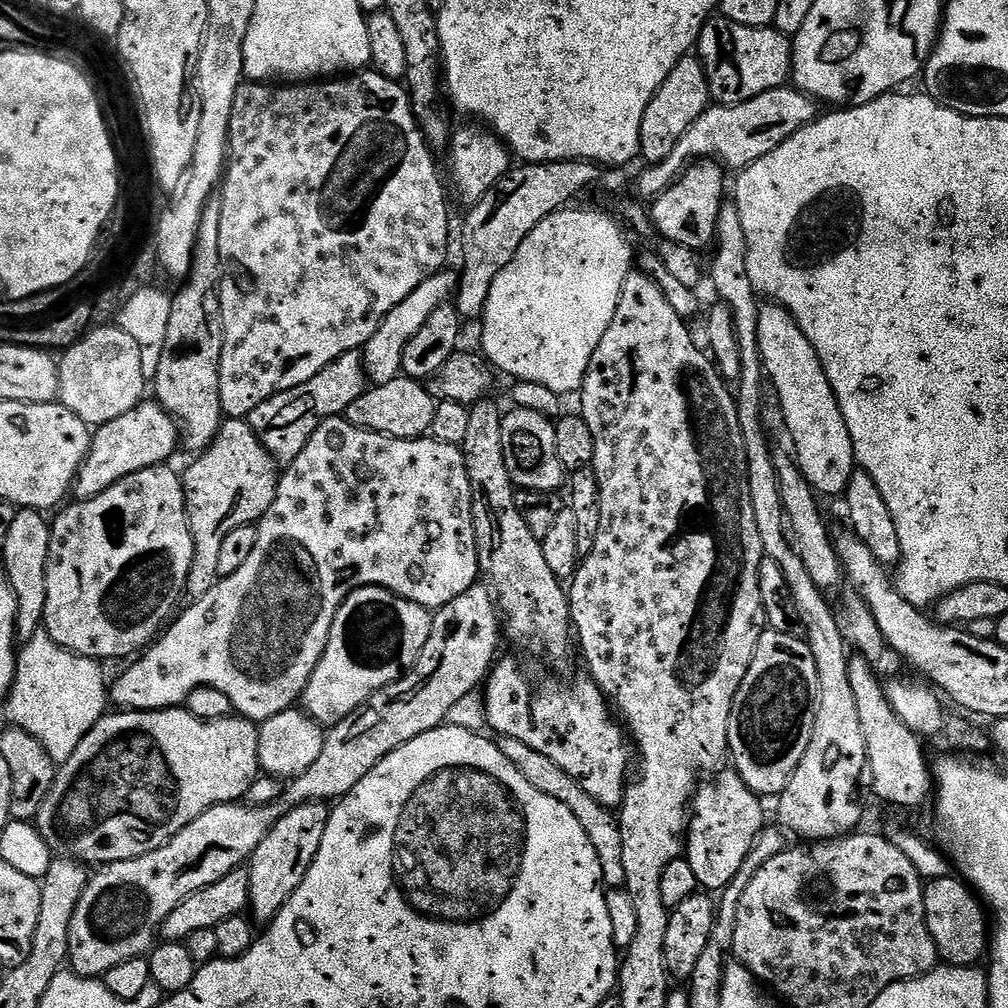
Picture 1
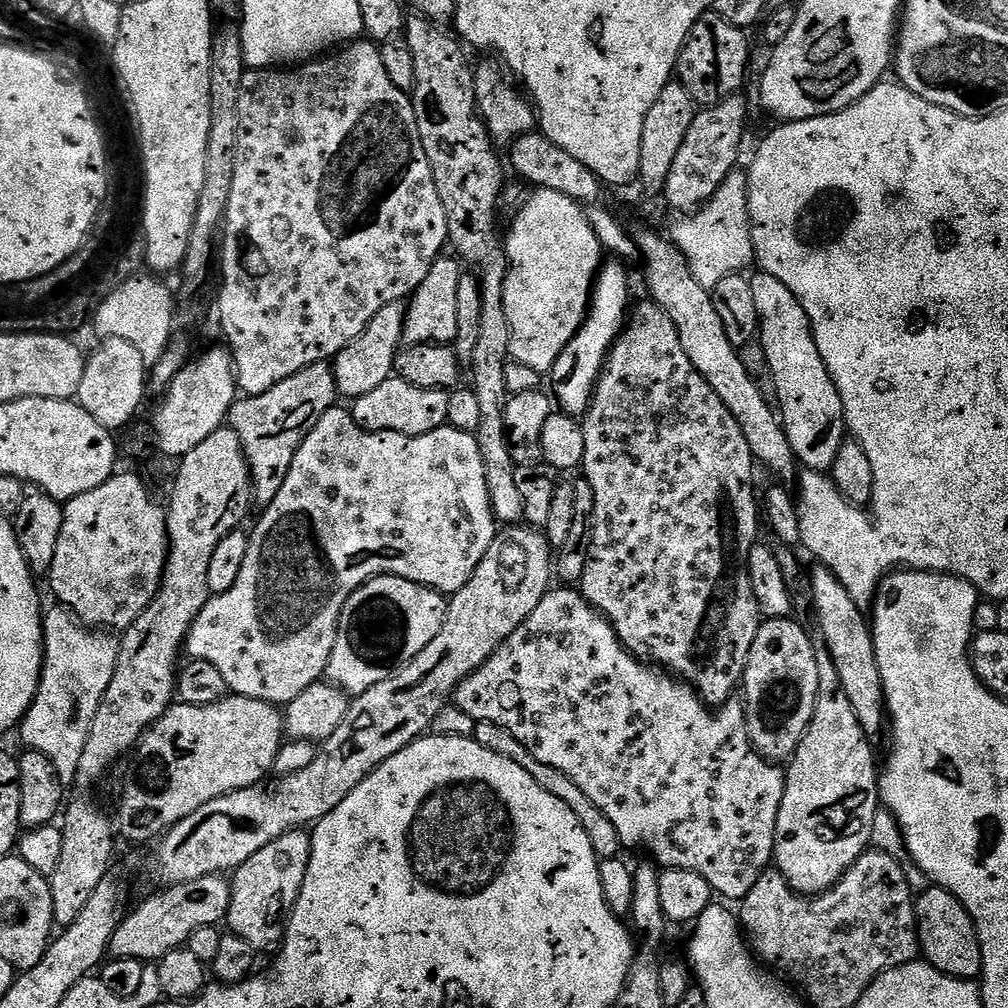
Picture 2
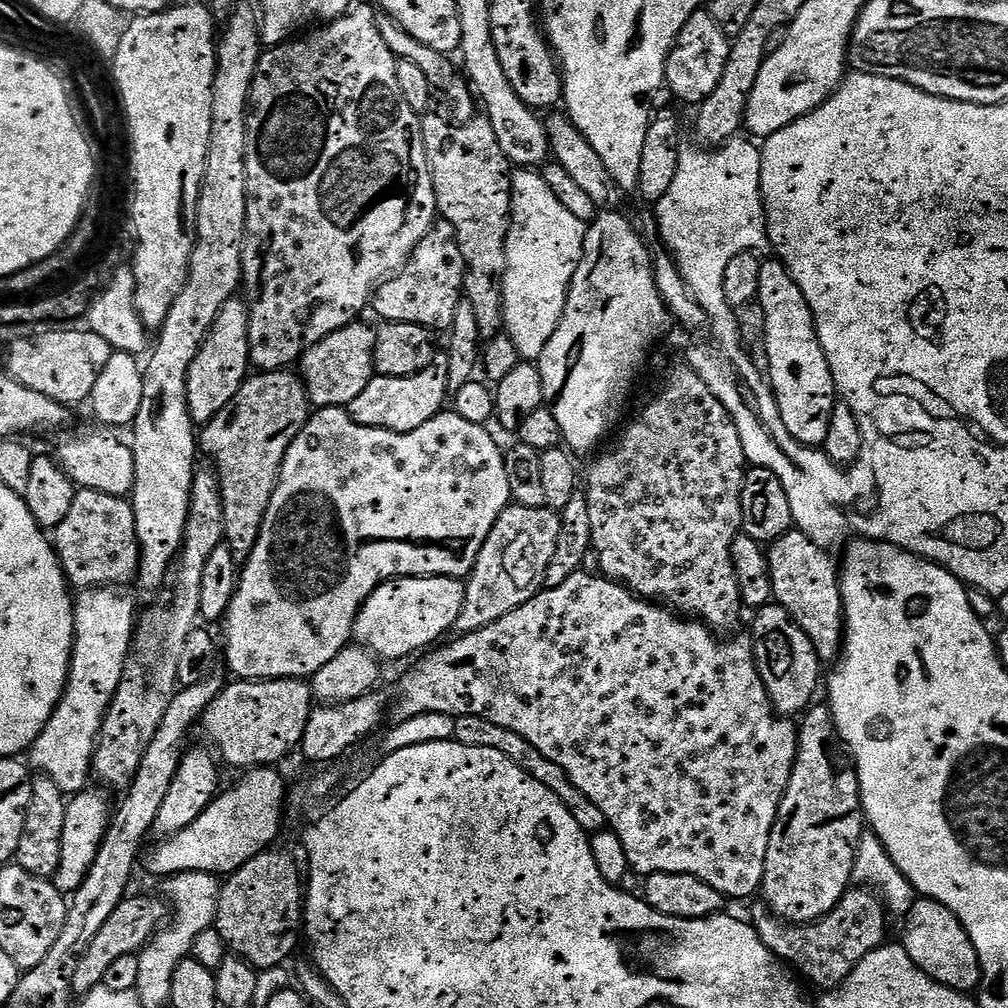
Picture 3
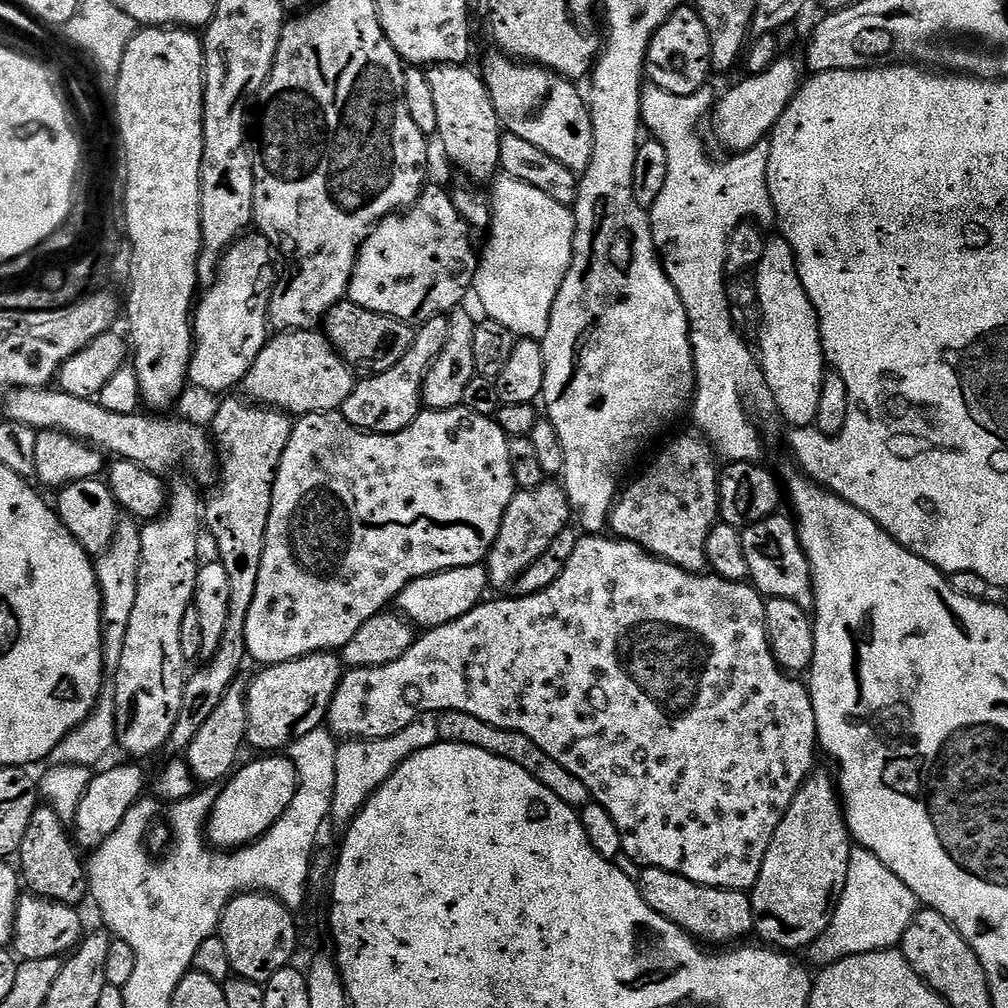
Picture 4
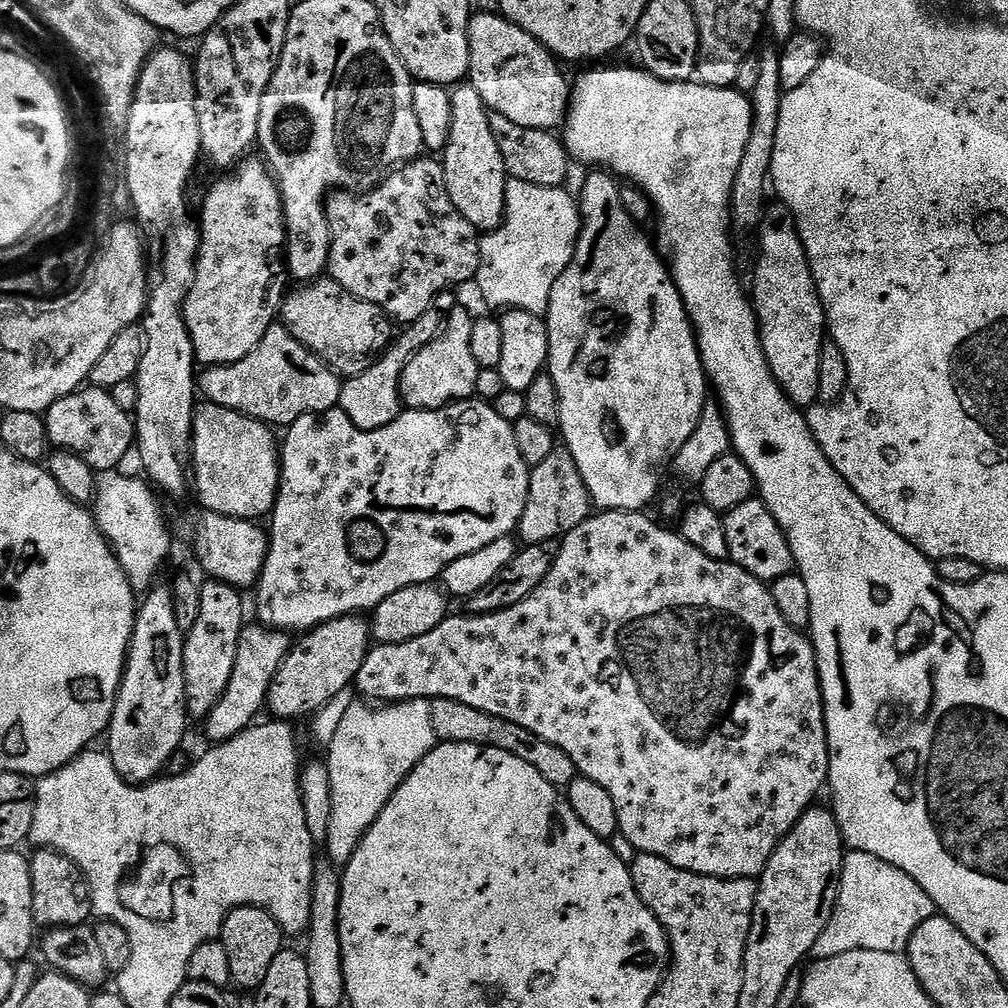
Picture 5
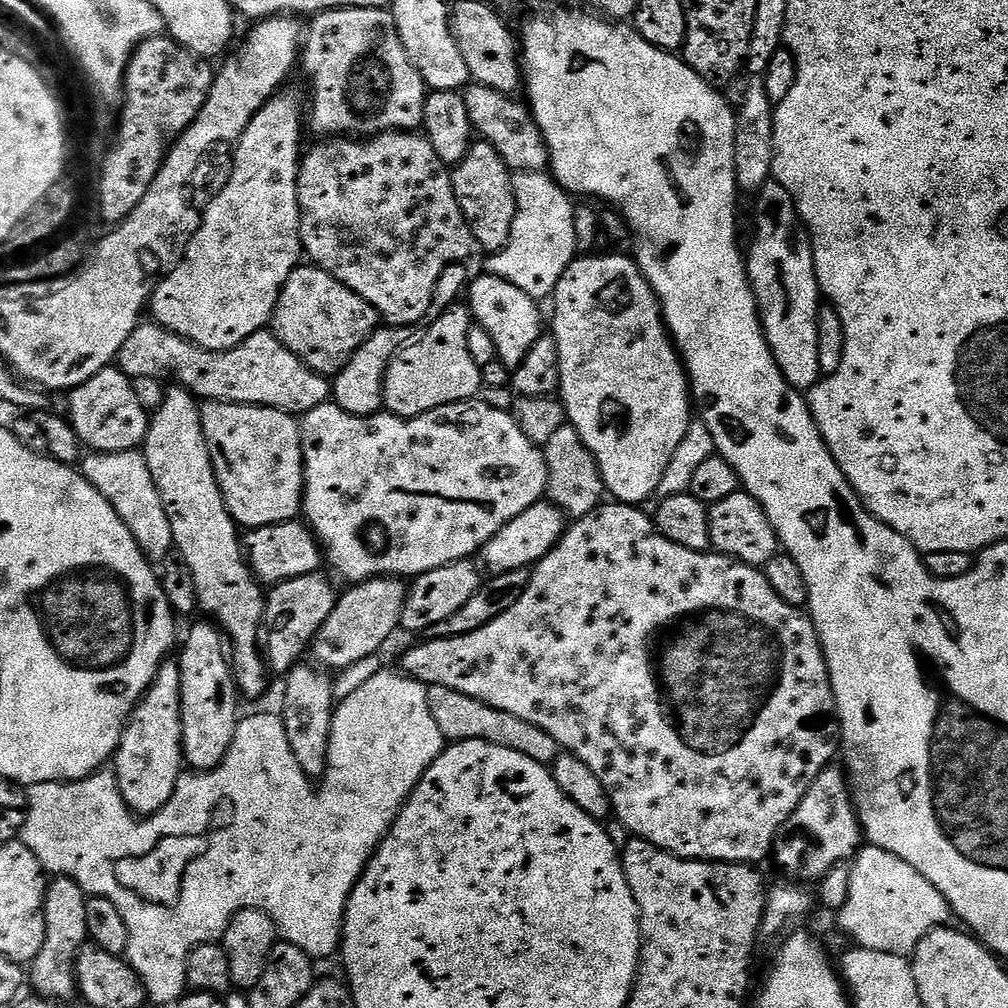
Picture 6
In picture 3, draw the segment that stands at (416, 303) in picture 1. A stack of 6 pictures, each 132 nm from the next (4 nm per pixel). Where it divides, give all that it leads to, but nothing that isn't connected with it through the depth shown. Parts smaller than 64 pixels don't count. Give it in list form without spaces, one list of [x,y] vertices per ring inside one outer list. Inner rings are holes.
[[[353,322],[342,330],[322,338],[310,350],[306,350],[298,361],[298,375],[304,382],[309,401],[317,409],[344,408],[372,381],[376,371],[374,350],[376,349],[376,328],[373,325]]]

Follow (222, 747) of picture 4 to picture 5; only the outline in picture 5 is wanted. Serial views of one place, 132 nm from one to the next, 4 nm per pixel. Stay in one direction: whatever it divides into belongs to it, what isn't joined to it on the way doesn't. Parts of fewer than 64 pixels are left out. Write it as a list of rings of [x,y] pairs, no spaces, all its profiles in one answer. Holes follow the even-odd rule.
[[[249,623],[242,630],[238,638],[238,658],[234,666],[234,674],[230,674],[230,682],[218,698],[214,710],[203,721],[202,727],[206,735],[216,744],[225,744],[230,738],[245,732],[257,723],[256,716],[266,708],[268,691],[282,666],[282,662],[287,658],[288,651],[293,646],[289,633],[279,630],[269,630],[259,623]]]

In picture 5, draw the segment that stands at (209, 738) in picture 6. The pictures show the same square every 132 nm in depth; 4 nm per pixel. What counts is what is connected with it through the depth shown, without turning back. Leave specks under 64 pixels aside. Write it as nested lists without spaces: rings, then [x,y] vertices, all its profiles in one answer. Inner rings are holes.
[[[209,579],[202,586],[202,602],[198,610],[198,622],[184,637],[184,699],[193,721],[203,721],[214,710],[218,698],[234,674],[238,658],[238,638],[246,627],[244,600],[241,589],[232,588],[221,580]]]

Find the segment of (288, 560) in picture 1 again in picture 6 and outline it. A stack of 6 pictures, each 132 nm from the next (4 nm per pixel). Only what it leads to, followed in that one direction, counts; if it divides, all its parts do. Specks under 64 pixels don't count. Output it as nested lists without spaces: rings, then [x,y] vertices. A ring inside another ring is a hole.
[[[329,402],[314,410],[303,413],[300,420],[300,441],[304,451],[304,506],[303,519],[320,541],[329,565],[336,567],[337,577],[345,576],[348,582],[373,580],[375,576],[394,576],[397,578],[415,578],[438,566],[446,566],[455,560],[467,560],[475,557],[506,522],[518,518],[522,510],[541,503],[548,491],[548,467],[544,461],[541,445],[530,442],[514,422],[511,411],[503,412],[483,402],[461,402],[438,406],[421,416],[403,420],[393,416],[387,410],[381,410],[375,416],[355,416],[346,414],[335,404]]]

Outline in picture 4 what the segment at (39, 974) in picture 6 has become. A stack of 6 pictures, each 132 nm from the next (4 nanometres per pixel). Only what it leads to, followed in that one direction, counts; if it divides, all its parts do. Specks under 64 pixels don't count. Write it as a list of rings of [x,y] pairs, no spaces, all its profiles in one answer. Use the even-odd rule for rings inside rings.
[[[38,806],[30,818],[30,826],[26,826],[26,838],[22,838],[22,846],[18,853],[18,872],[33,896],[41,896],[59,904],[80,906],[84,896],[89,895],[88,874],[85,861],[80,860],[81,853],[74,843],[73,833],[69,825],[53,808]]]

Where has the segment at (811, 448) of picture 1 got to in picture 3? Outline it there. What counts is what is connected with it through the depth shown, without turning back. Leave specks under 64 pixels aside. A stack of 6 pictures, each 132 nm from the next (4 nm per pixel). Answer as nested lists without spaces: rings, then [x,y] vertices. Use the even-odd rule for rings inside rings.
[[[771,259],[761,263],[758,278],[758,302],[766,314],[766,376],[786,430],[790,430],[794,439],[806,447],[820,448],[826,442],[830,414],[834,414],[834,406],[838,402],[834,378],[818,342],[812,311],[802,290],[798,290],[798,282],[794,282],[779,259]]]

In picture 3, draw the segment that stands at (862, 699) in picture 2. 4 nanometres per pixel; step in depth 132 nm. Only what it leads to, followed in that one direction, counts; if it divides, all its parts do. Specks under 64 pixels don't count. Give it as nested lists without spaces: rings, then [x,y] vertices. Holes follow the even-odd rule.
[[[791,530],[777,540],[769,543],[766,548],[768,565],[772,582],[772,599],[781,604],[789,614],[806,630],[806,638],[814,642],[814,650],[818,654],[821,665],[832,666],[840,659],[844,647],[844,603],[840,589],[840,573],[837,561],[832,561],[827,551],[810,539],[805,532]]]

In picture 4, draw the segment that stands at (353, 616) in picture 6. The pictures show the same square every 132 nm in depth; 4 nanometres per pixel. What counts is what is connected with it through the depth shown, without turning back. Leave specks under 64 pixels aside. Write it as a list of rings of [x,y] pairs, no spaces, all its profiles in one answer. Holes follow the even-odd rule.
[[[335,651],[315,652],[302,658],[294,658],[290,662],[270,664],[259,669],[256,677],[251,677],[248,683],[248,738],[247,743],[261,748],[264,754],[276,754],[287,749],[289,745],[309,734],[315,728],[325,723],[328,707],[334,698],[334,690],[338,690],[338,682],[344,677],[346,665]]]

